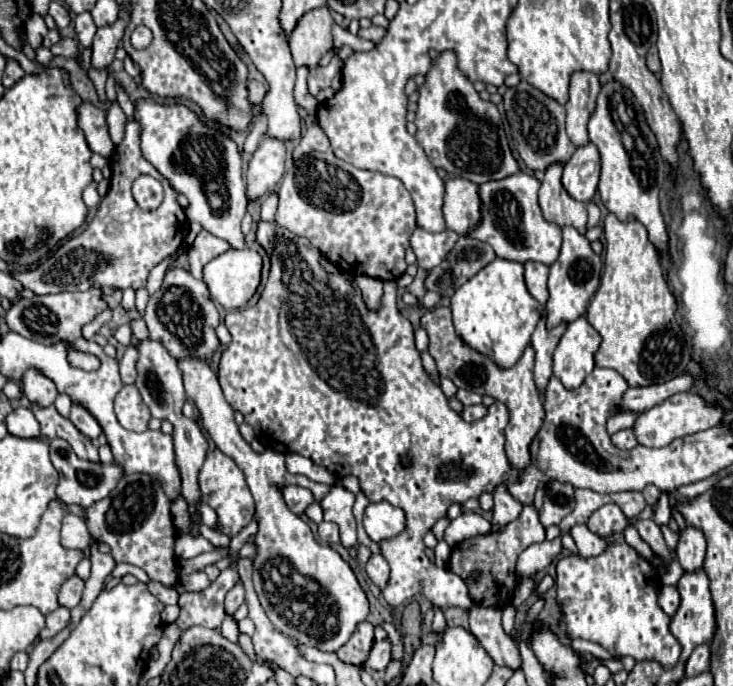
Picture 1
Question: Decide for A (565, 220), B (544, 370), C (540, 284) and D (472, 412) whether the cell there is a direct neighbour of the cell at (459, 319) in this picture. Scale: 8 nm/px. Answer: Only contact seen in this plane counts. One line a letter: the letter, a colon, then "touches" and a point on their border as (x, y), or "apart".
A: apart
B: touches (534, 329)
C: touches (528, 289)
D: apart

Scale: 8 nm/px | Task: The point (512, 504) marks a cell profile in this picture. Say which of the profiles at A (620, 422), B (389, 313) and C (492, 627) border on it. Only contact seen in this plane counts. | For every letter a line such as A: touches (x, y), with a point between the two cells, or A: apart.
A: apart
B: touches (508, 491)
C: apart

